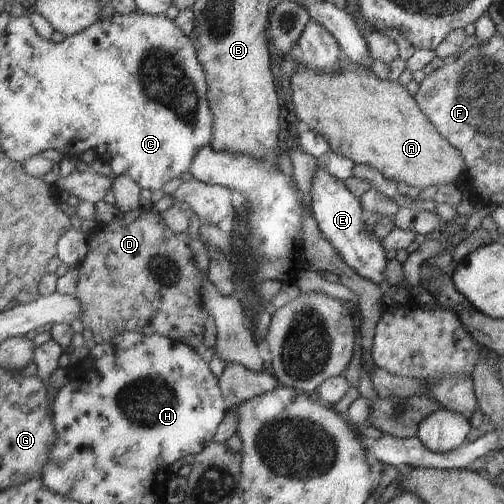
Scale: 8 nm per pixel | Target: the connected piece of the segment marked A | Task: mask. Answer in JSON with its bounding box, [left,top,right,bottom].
[290,62,465,189]

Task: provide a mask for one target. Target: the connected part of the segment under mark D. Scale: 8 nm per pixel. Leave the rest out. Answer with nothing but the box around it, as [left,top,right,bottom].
[76,207,210,349]

